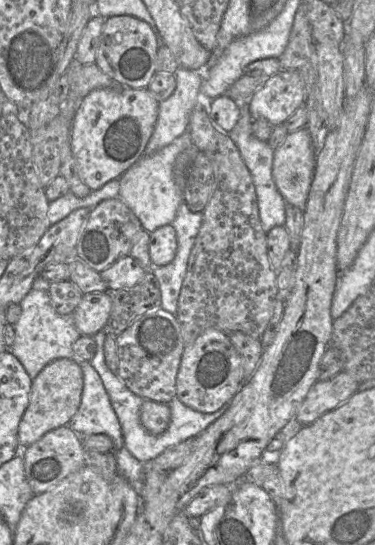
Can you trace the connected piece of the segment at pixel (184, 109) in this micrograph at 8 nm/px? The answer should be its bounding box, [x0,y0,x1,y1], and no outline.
[144,67,202,155]

